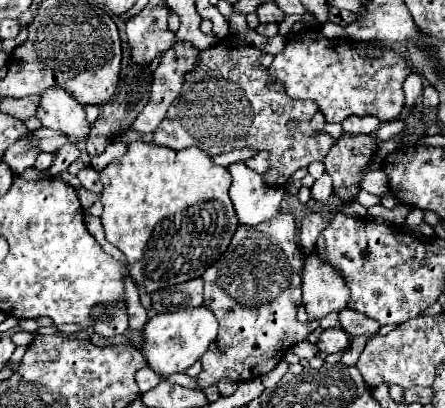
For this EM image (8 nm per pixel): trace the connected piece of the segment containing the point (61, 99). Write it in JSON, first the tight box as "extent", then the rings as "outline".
{"extent":[36,87,90,143],"outline":[[[48,87],[42,91],[36,117],[44,127],[66,133],[72,143],[84,139],[90,133],[90,125],[86,125],[84,117],[84,107],[60,87]]]}

